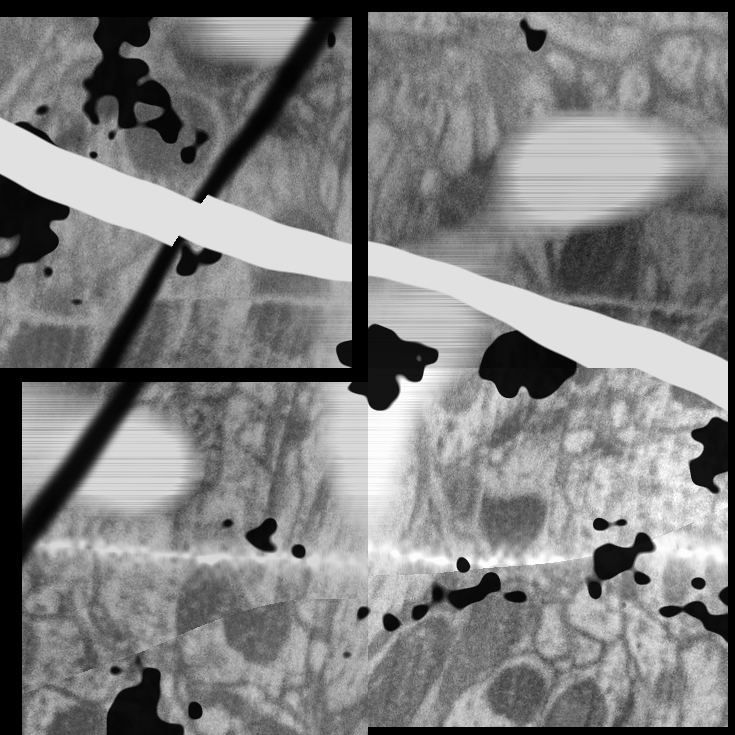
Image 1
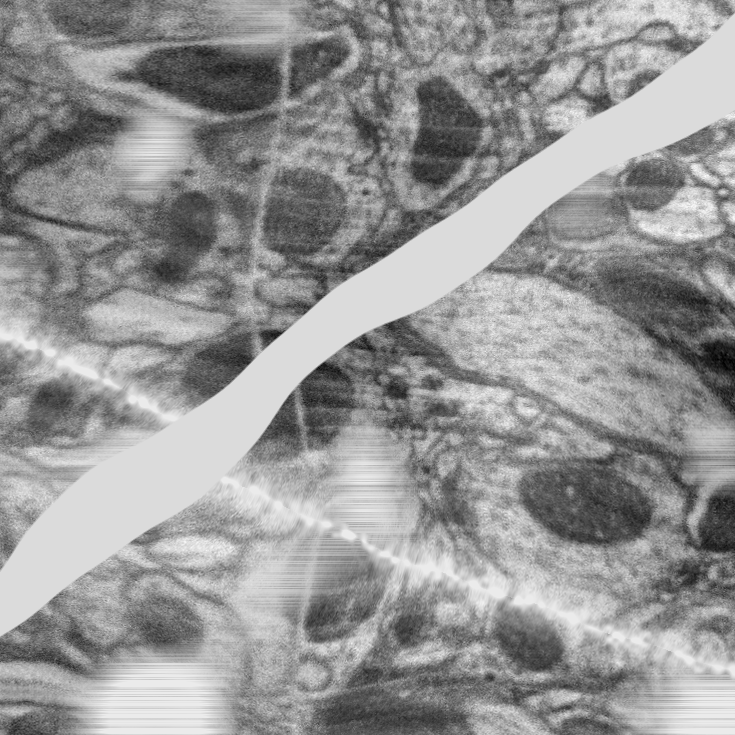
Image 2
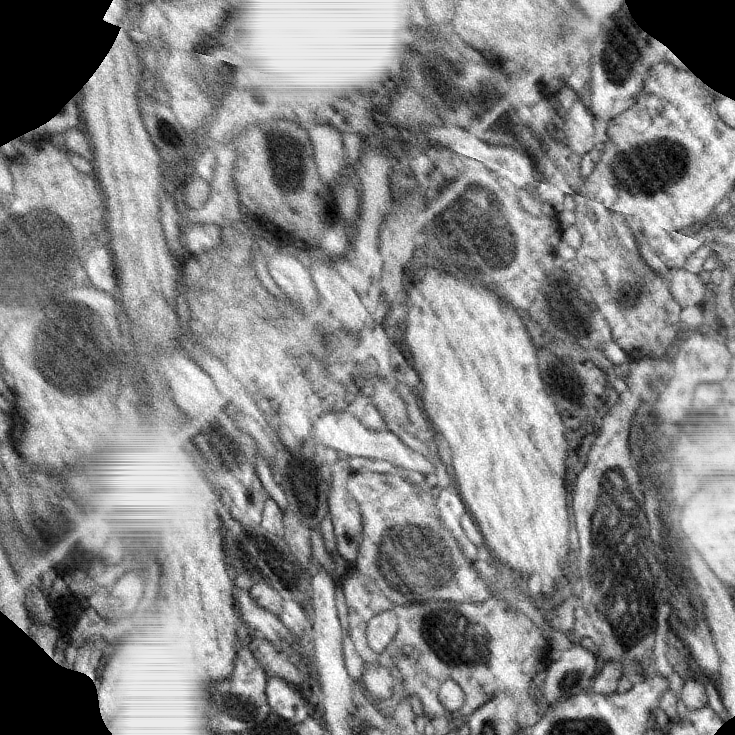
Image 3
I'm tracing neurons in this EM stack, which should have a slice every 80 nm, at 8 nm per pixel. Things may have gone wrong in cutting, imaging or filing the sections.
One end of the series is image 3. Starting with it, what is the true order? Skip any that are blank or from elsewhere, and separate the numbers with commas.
3, 1, 2

